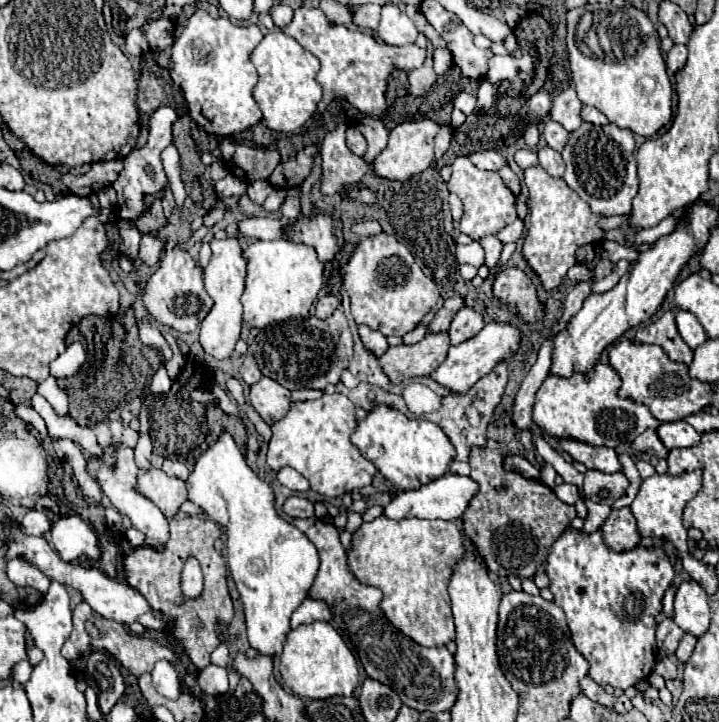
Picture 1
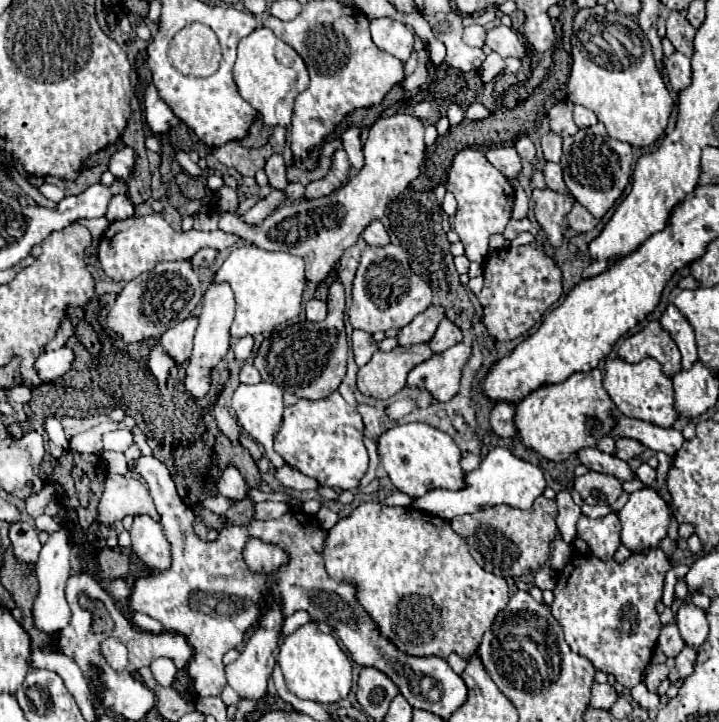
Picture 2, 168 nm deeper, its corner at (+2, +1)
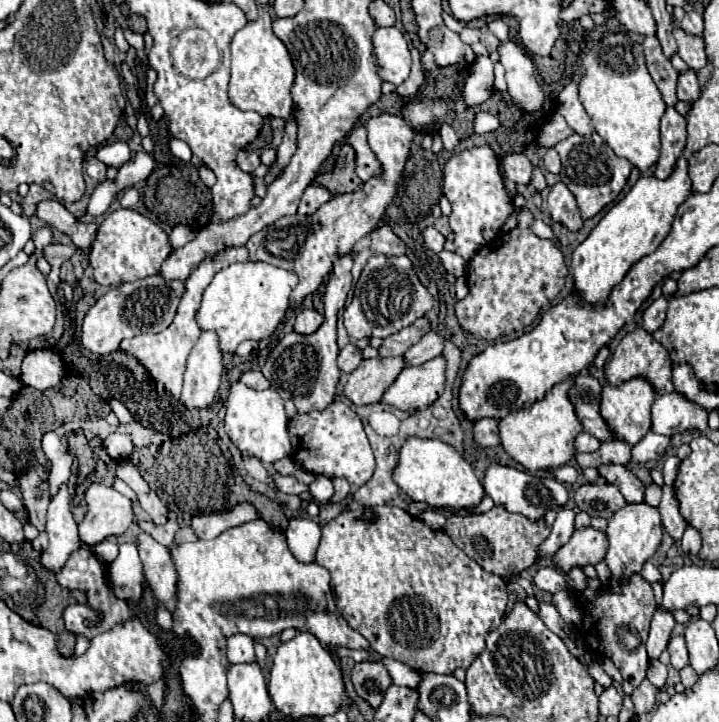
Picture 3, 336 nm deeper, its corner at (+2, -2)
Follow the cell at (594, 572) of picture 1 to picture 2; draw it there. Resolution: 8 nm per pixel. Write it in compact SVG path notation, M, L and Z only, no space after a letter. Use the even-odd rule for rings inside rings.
M650 549L648 553L636 553L628 557L620 565L614 559L602 561L592 555L576 557L556 577L554 603L550 605L550 611L554 619L562 625L566 643L572 647L574 653L588 657L596 669L614 675L614 679L628 689L632 689L642 681L644 669L654 653L654 645L660 633L660 619L656 613L656 605L662 599L664 575L668 569L670 569L670 561L664 555L664 551Z

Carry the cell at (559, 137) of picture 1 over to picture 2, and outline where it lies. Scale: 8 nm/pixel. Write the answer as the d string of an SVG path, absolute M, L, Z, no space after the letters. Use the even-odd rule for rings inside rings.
M546 133L542 137L542 153L544 153L546 161L560 163L560 157L562 157L562 139L558 135L554 135L554 133Z

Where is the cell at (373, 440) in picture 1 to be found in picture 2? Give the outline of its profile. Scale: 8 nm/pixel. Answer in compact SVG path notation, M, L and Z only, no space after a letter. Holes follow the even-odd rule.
M408 423L388 429L378 441L378 455L394 487L410 497L422 497L432 489L458 491L466 487L458 445L450 435L426 423Z

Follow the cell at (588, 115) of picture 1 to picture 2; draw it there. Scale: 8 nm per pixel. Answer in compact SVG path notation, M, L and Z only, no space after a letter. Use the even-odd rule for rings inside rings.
M576 105L576 107L574 107L574 123L576 123L580 129L586 129L586 127L596 125L598 119L596 119L596 115L594 115L590 109L586 109L586 107L582 107L582 105Z

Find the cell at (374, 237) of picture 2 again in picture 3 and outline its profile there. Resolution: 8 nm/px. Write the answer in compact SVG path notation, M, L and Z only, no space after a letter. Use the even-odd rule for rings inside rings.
M380 224L370 234L370 250L374 254L386 254L386 256L400 256L406 252L402 240L392 232L388 224Z

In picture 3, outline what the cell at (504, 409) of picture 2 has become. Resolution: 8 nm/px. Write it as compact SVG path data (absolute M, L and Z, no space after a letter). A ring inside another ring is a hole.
M482 418L474 424L474 440L482 448L500 446L500 434L498 434L498 420L494 418Z

